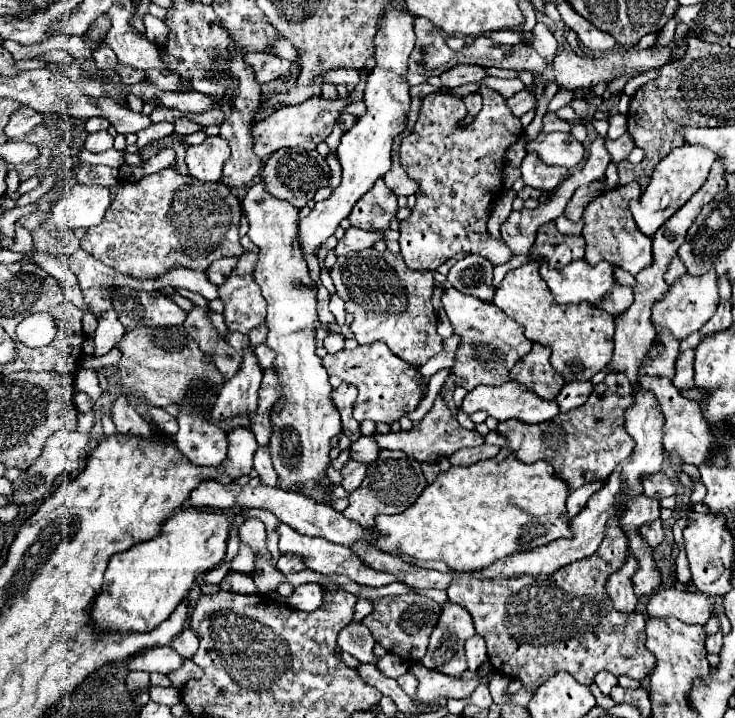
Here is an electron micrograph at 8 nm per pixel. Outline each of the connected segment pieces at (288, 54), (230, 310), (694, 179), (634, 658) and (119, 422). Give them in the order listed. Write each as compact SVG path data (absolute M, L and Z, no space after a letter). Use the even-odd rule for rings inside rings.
M281 39L281 41L277 41L275 43L275 51L277 51L277 55L281 55L283 59L289 59L289 61L297 61L297 49L287 41L287 39Z
M243 253L227 281L219 287L219 299L225 303L223 317L231 333L241 331L247 335L265 321L267 305L253 279L255 257L257 253Z
M683 145L679 149L673 149L655 167L655 171L651 175L651 181L649 181L645 193L641 195L641 199L639 201L631 201L631 205L629 205L637 227L647 237L653 237L655 231L701 189L701 185L707 179L707 173L709 173L715 157L717 155L713 155L713 151L703 147L703 145Z
M611 519L595 555L559 569L551 577L519 577L515 581L473 581L455 575L447 595L463 605L487 643L493 669L505 677L539 687L559 671L571 673L581 685L591 685L599 671L643 681L655 669L655 655L645 647L645 615L619 613L607 601L605 581L627 559L627 539L617 519Z
M121 393L113 407L111 407L111 419L117 425L117 431L121 433L133 433L139 437L151 437L151 425L129 405L129 395Z

